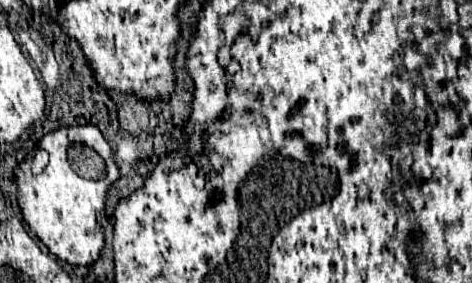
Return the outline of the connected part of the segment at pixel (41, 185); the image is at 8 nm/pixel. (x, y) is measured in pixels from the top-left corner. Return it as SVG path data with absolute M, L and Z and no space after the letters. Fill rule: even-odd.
M94 125L60 127L56 131L46 133L38 143L50 153L50 163L46 165L46 169L34 175L26 163L20 161L16 165L16 199L22 209L22 215L30 229L36 233L36 237L58 259L68 261L72 265L92 265L100 257L100 251L104 247L104 231L98 223L98 217L104 213L106 191L120 177L120 171L112 159L112 149L102 137L100 129ZM86 145L90 145L92 149Z

